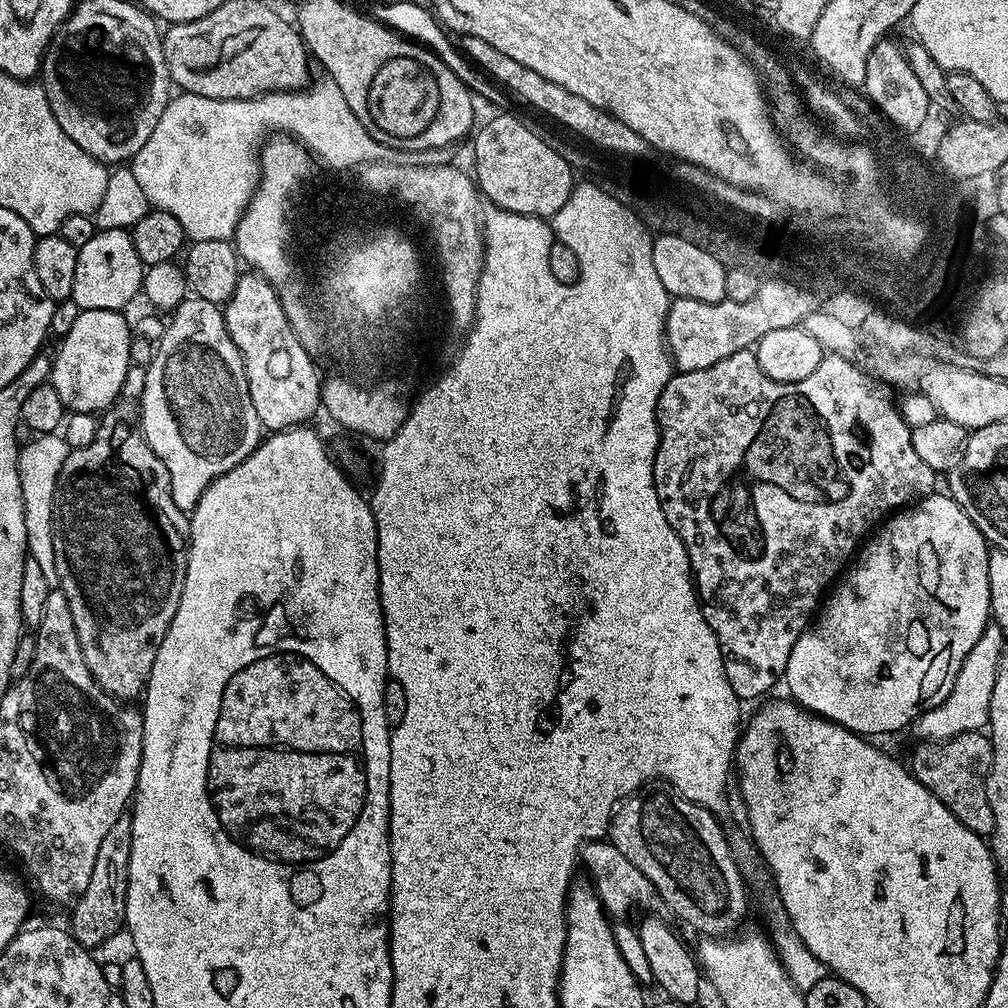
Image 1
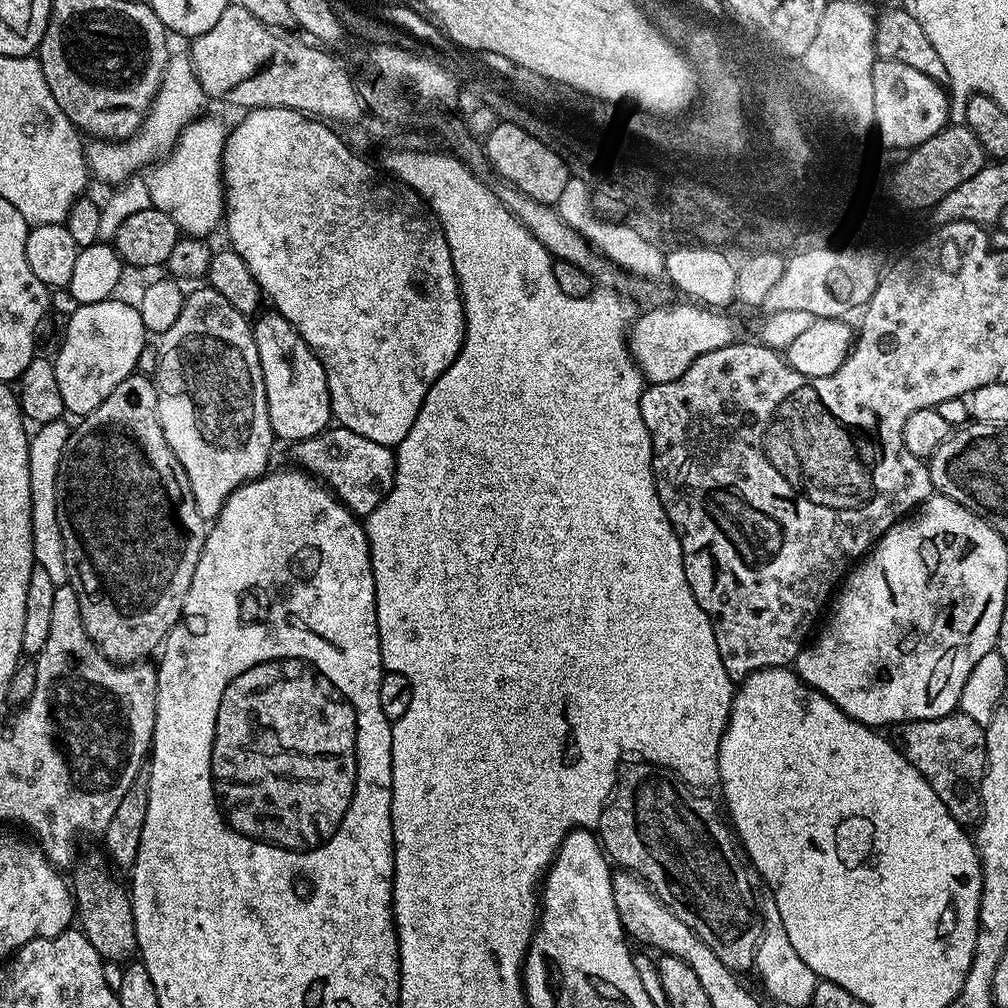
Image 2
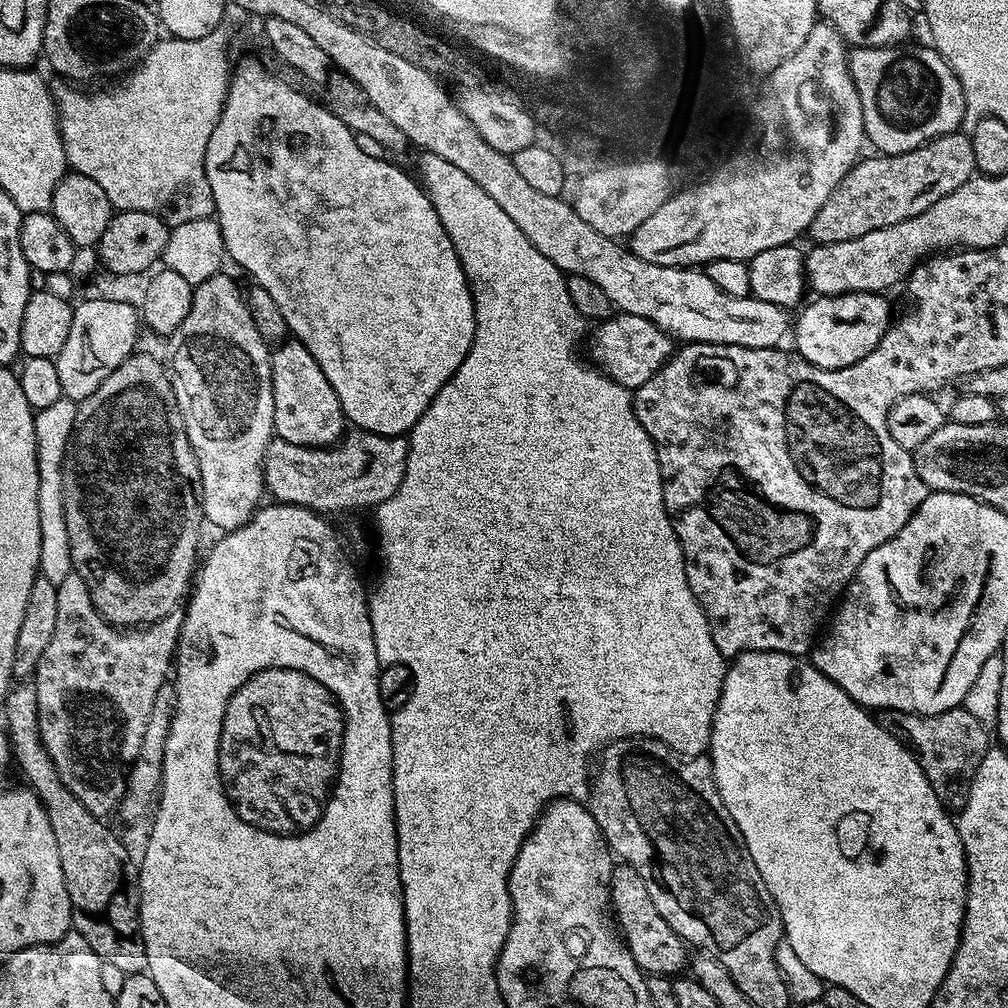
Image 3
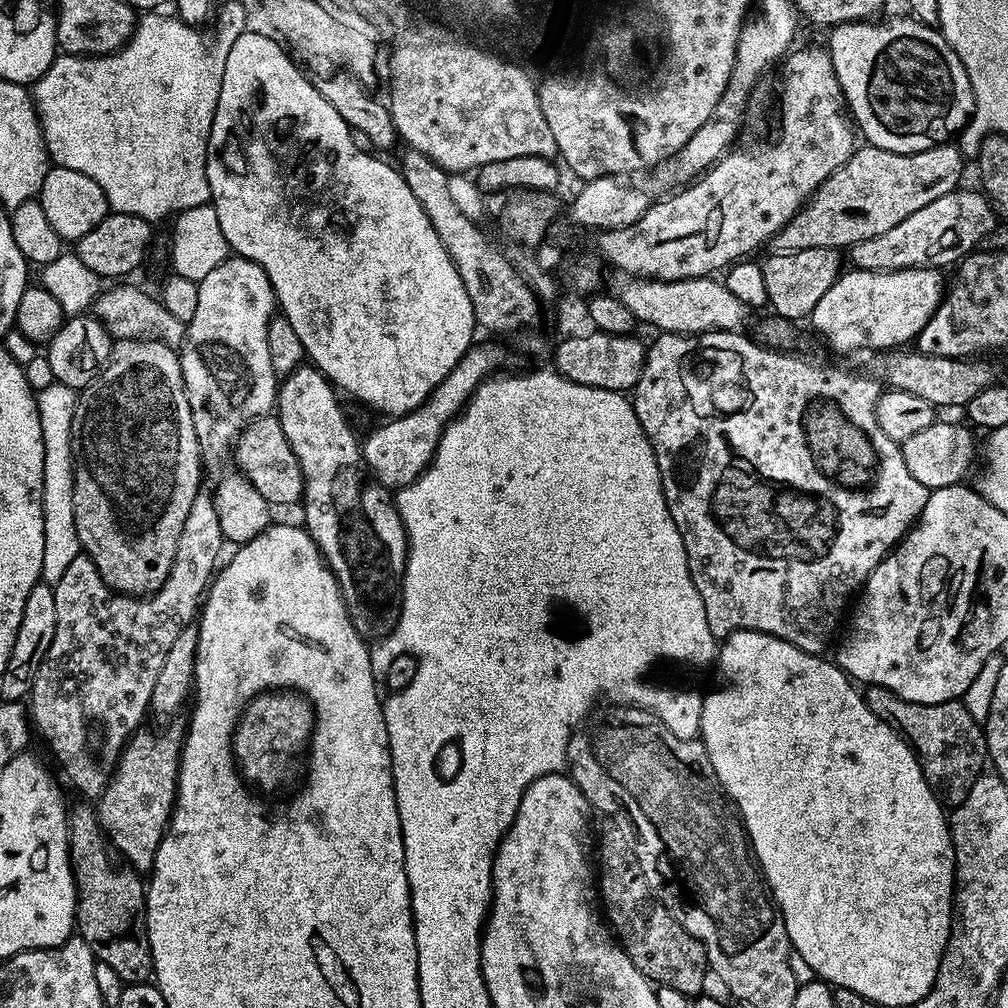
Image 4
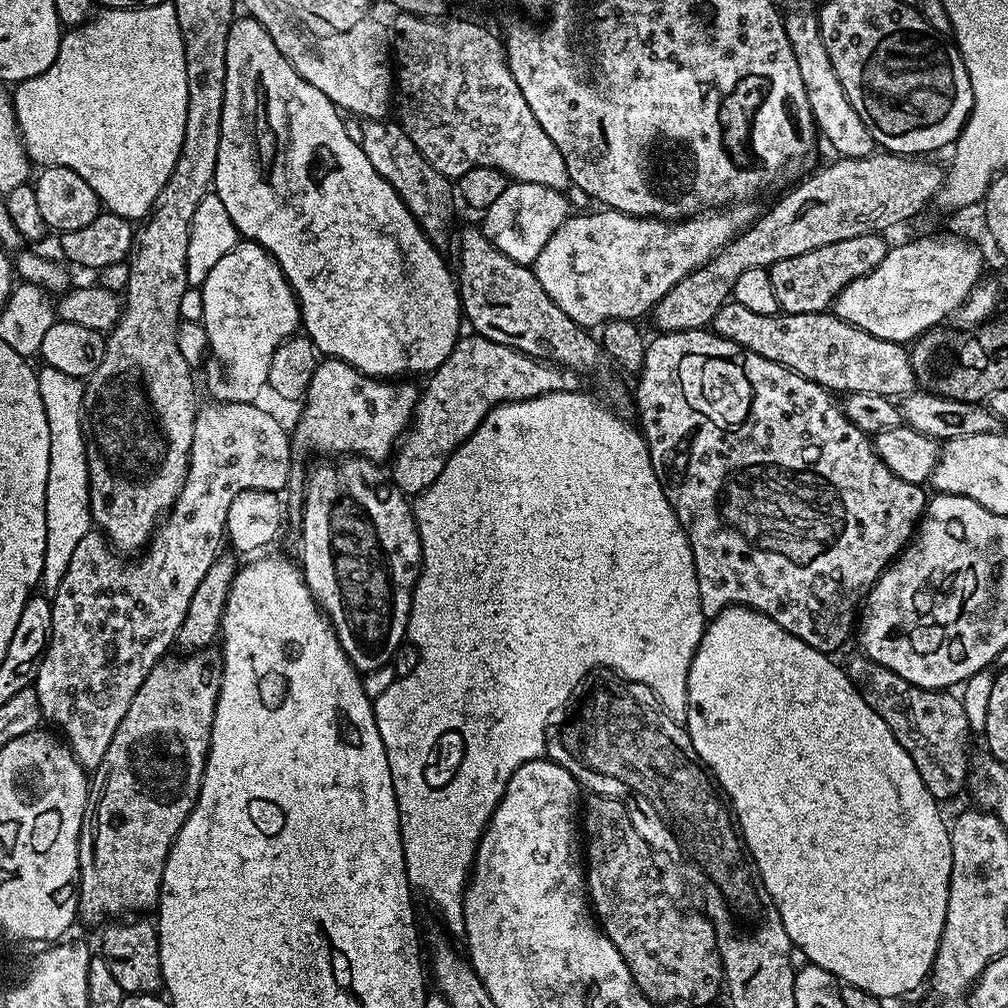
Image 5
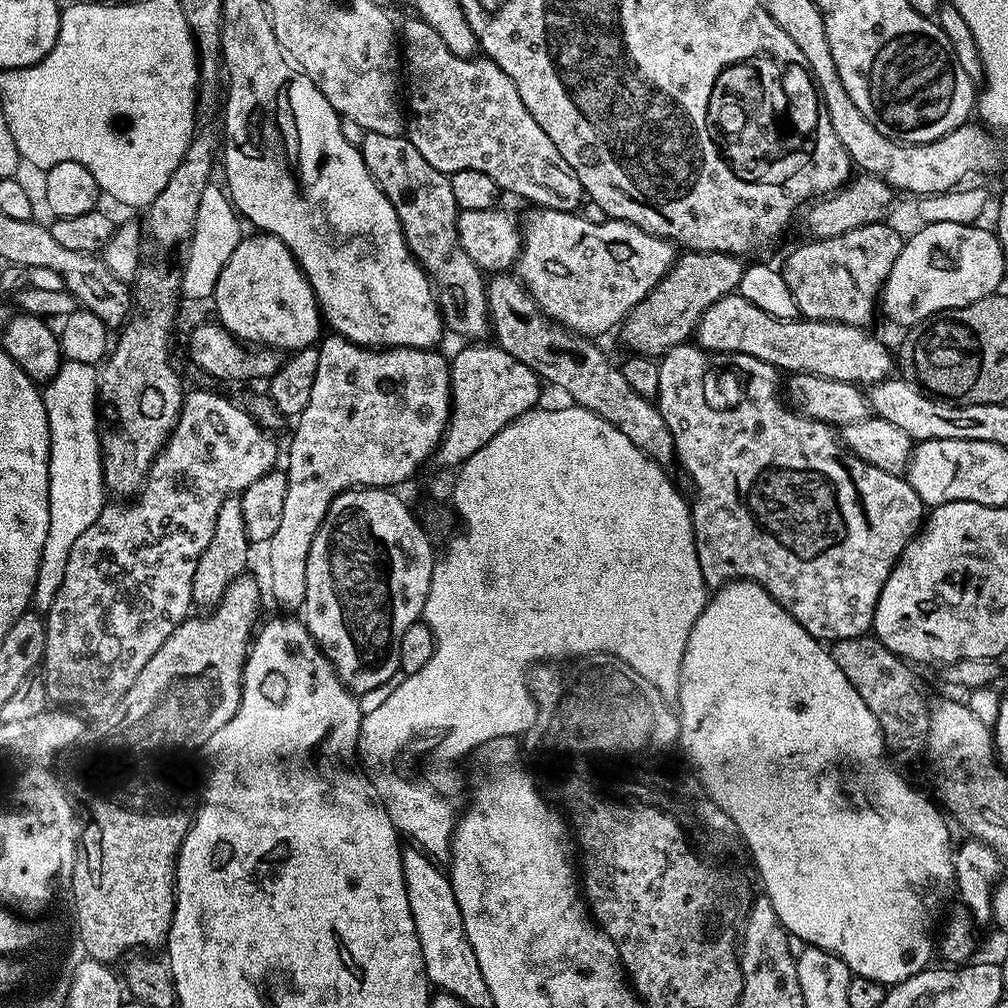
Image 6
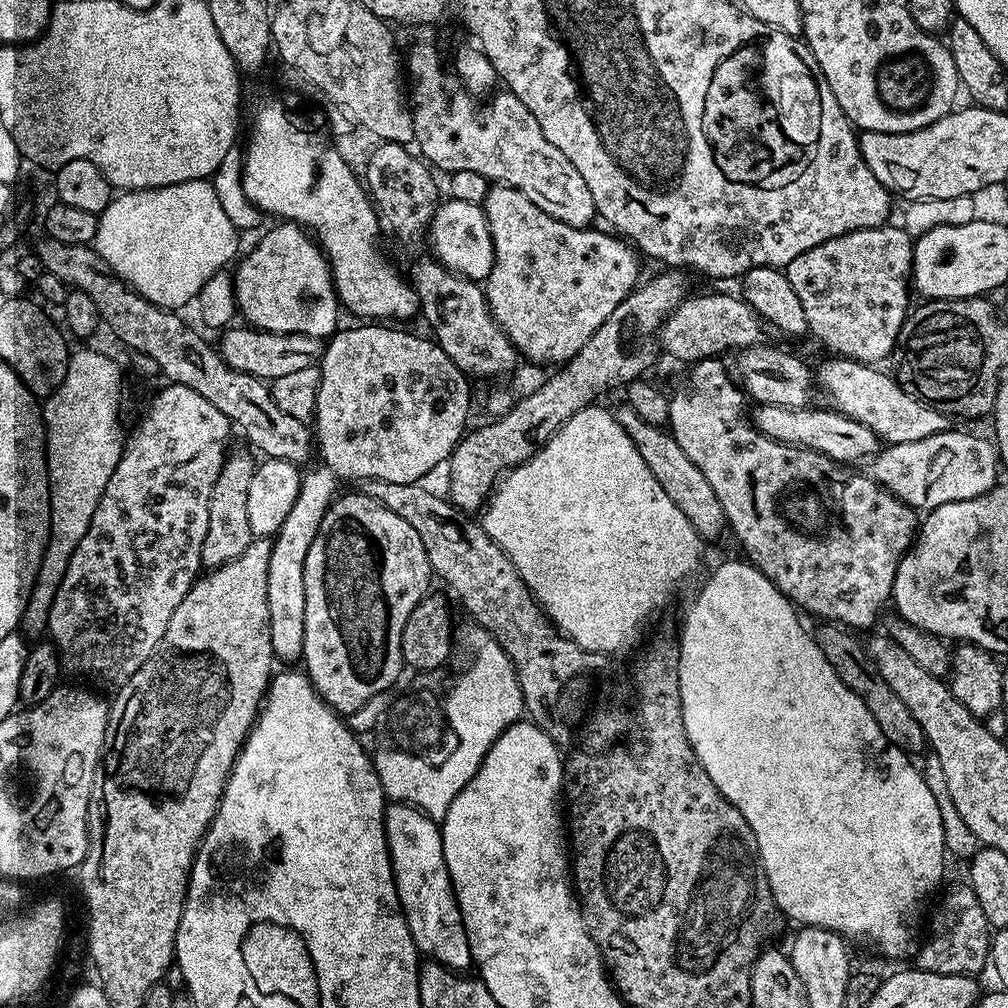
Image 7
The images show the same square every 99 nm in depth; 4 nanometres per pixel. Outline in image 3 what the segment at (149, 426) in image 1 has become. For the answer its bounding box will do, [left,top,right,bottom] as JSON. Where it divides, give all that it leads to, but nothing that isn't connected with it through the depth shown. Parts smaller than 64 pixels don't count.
[167,274,274,533]

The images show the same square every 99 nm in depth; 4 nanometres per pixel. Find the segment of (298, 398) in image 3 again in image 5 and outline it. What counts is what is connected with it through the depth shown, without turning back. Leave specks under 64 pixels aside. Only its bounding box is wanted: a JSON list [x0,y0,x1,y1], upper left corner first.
[300,455,424,674]

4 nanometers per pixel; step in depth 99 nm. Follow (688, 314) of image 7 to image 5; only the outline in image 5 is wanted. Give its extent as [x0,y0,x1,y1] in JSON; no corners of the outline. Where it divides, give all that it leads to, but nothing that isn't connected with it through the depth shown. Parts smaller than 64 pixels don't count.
[711,302,918,398]

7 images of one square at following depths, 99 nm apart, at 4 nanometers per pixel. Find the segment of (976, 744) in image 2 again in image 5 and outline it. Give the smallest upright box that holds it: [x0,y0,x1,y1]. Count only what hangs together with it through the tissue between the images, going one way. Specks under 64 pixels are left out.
[846,654,970,802]

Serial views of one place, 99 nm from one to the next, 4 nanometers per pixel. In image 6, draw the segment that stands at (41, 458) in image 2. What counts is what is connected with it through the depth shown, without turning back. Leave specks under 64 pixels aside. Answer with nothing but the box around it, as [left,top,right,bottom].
[31,408,106,614]

